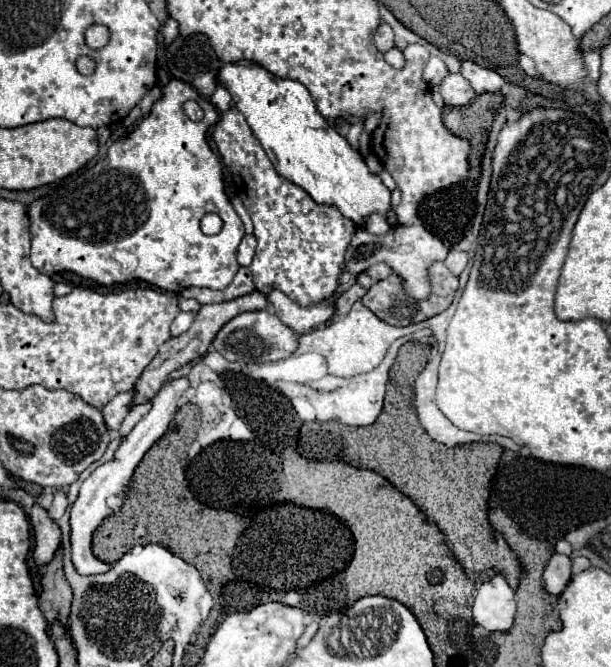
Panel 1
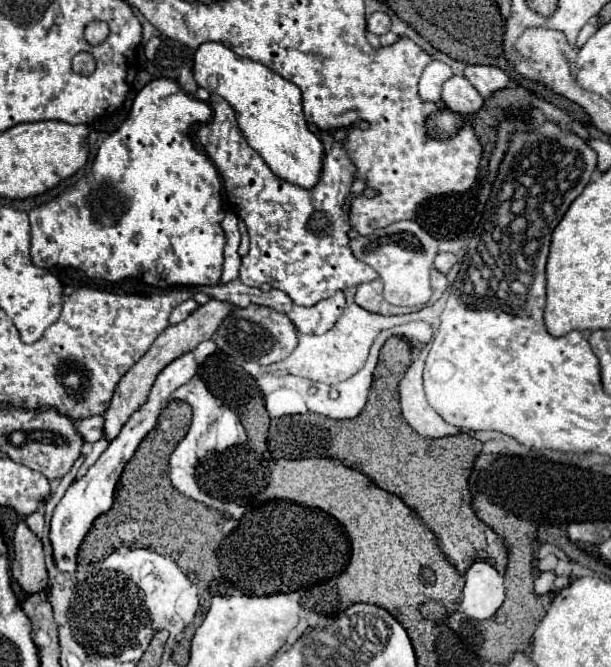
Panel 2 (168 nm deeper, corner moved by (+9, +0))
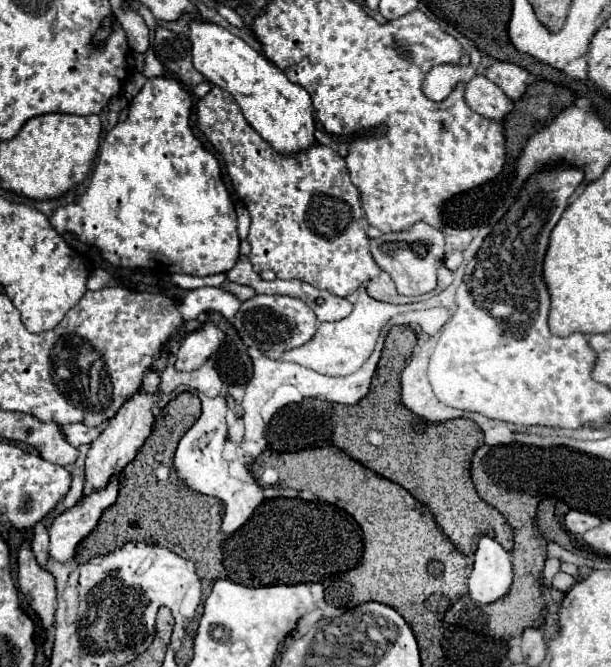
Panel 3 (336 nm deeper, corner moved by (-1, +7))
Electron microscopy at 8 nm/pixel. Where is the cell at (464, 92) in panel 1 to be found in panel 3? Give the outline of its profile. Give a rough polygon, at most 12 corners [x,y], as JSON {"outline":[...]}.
{"outline":[[484,75],[466,83],[470,109],[502,121],[512,101]]}

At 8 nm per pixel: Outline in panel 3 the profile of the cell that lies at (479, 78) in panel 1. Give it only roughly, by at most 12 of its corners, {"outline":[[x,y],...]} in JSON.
{"outline":[[492,63],[486,77],[506,97],[520,99],[528,71],[514,63]]}

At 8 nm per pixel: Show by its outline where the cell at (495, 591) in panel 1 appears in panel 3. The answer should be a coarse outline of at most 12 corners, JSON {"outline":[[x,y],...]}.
{"outline":[[472,539],[466,595],[484,605],[514,583],[512,551]]}

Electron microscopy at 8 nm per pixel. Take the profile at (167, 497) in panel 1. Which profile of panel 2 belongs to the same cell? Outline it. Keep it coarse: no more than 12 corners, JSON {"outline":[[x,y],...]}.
{"outline":[[168,402],[94,520],[78,564],[122,546],[174,558],[202,596],[224,516],[178,492],[192,408]]}

